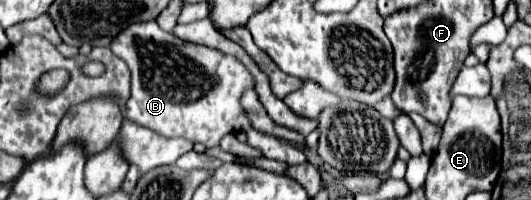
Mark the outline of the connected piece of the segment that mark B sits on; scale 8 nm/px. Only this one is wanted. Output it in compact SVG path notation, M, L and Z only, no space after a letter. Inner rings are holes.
M155 21L131 23L111 41L111 51L121 57L131 71L131 97L127 101L127 119L149 127L165 137L183 137L205 147L217 147L227 133L243 129L249 135L249 145L263 151L265 157L299 165L305 163L305 153L299 147L279 141L273 135L255 131L239 105L245 89L253 87L251 73L231 55L193 45L163 31Z

